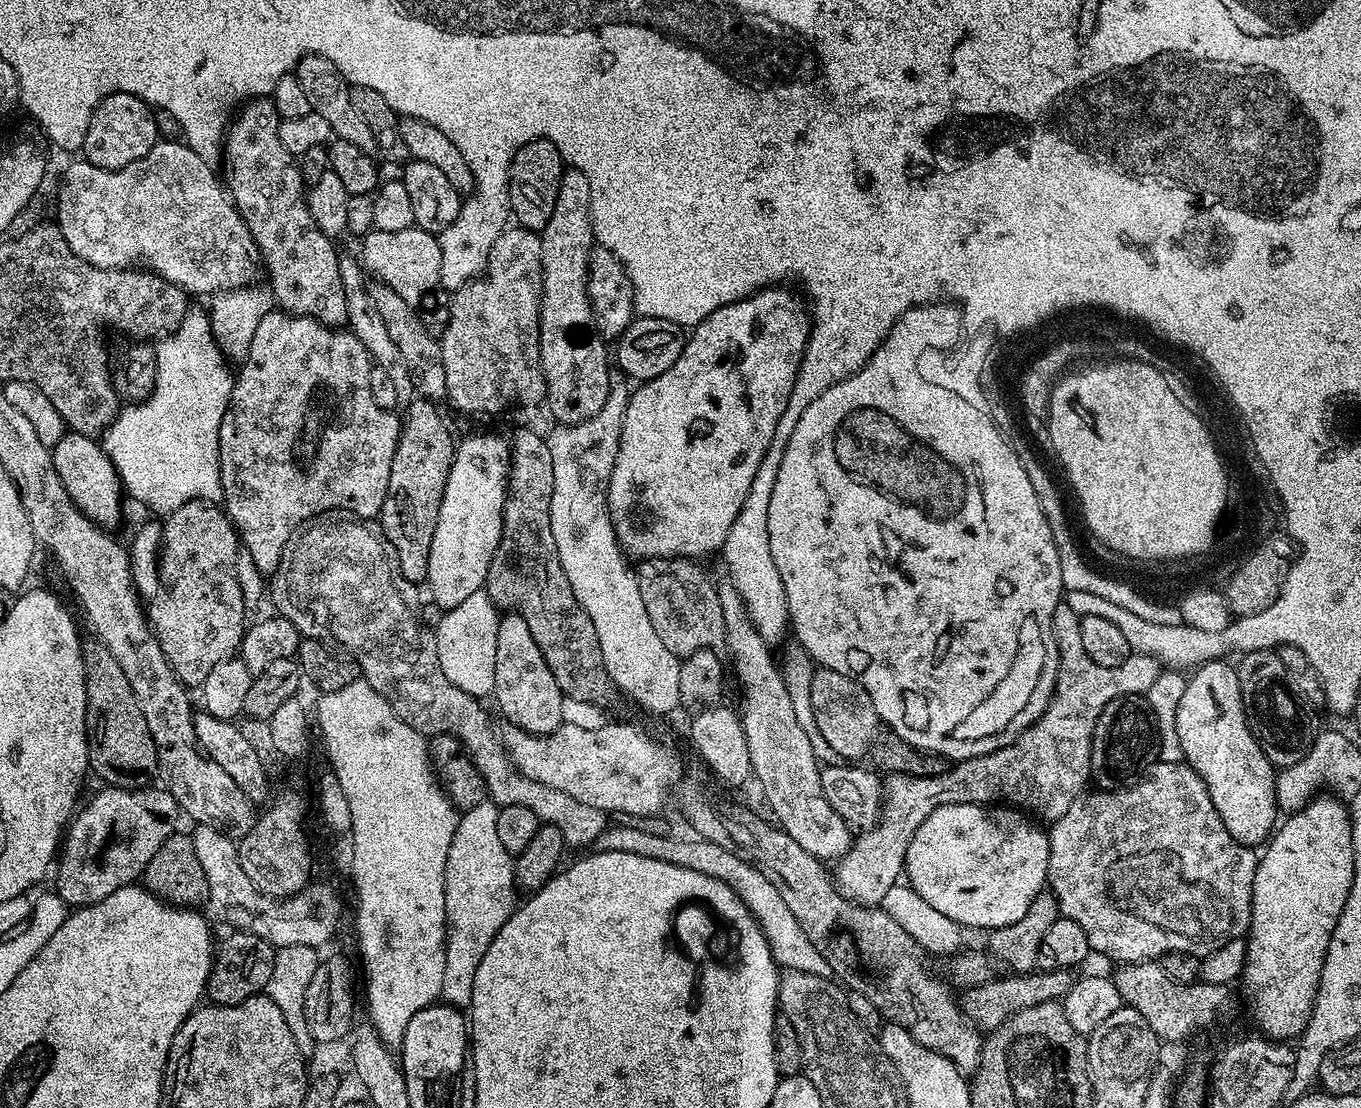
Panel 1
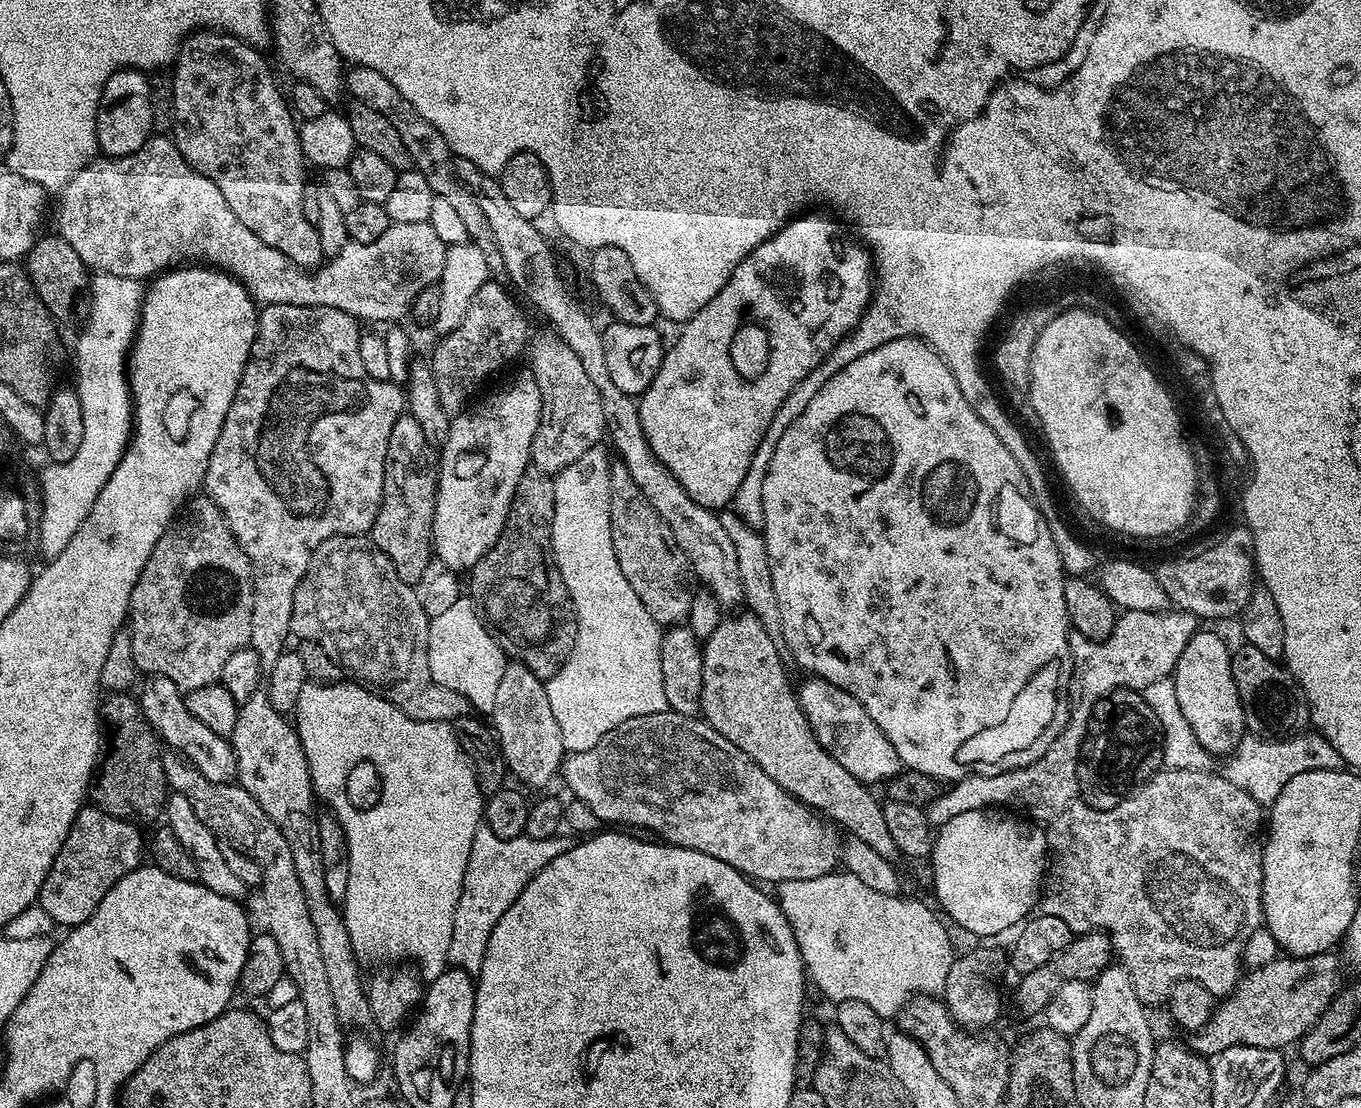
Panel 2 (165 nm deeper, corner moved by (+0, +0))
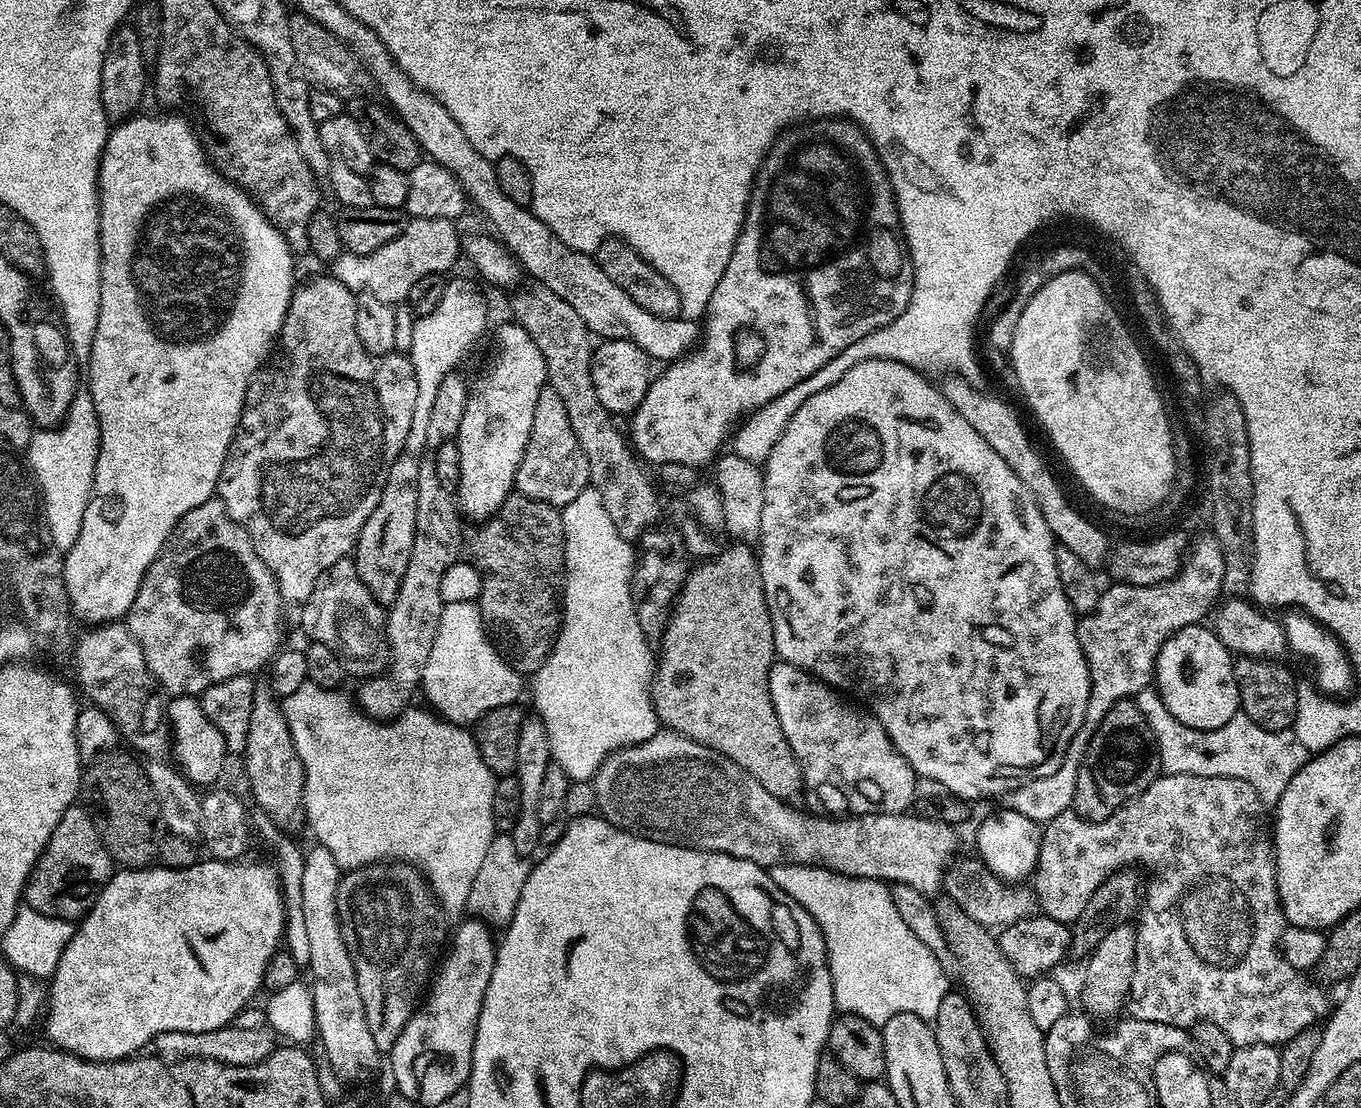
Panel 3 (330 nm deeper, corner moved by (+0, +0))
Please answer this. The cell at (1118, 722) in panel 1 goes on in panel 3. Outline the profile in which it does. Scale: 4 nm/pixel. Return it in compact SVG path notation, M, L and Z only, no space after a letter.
M1135 699L1119 700L1102 718L1098 730L1088 743L1087 767L1092 767L1092 780L1108 806L1119 806L1134 799L1161 775L1156 739Z

